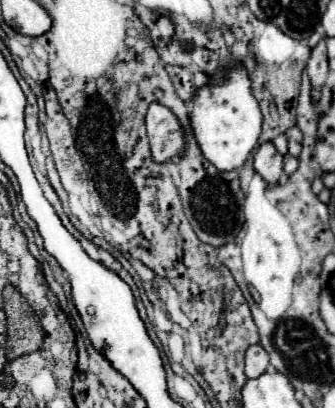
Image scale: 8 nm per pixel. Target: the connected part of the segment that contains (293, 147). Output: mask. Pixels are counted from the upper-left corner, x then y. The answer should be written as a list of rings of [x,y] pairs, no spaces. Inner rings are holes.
[[[297,125],[289,127],[289,129],[285,131],[285,137],[287,137],[287,141],[289,141],[289,153],[291,153],[293,157],[297,157],[299,151],[301,151],[301,131],[299,131],[299,127],[297,127]]]

